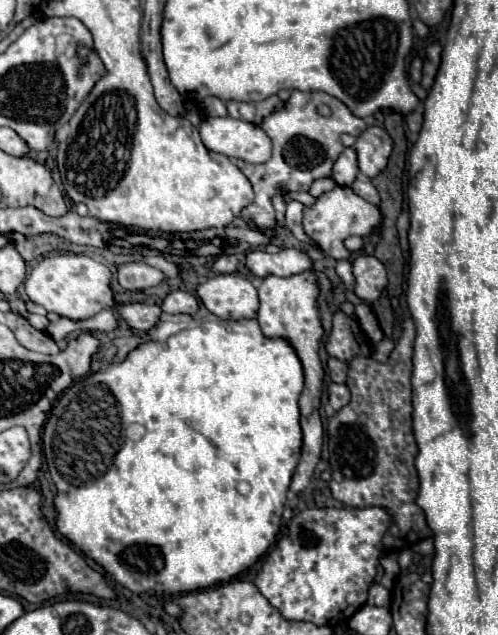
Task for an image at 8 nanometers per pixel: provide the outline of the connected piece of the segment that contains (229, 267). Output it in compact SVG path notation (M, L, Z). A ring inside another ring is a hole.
M223 256L223 258L217 258L217 260L213 262L211 272L215 272L215 274L223 274L223 272L235 272L235 270L237 270L237 266L239 266L239 258L237 258L237 256L231 256L231 258Z

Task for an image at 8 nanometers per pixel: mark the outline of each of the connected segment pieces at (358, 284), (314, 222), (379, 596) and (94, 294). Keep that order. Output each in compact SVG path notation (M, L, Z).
M367 254L357 256L353 260L353 276L355 276L353 292L367 304L375 302L387 286L387 270L375 256Z
M337 186L331 192L325 192L317 198L311 208L303 212L303 228L305 234L319 244L319 248L331 258L349 258L349 250L345 250L343 240L347 236L365 236L381 222L381 212L371 202L359 198L351 188Z
M373 584L371 588L369 588L369 600L367 600L367 604L371 604L371 606L389 606L389 590L387 588L383 588L383 586L379 586L379 584Z
M57 254L43 258L31 270L25 280L25 292L47 312L55 312L71 320L87 320L99 314L103 308L113 306L113 292L109 284L111 272L103 262L97 262L85 254Z

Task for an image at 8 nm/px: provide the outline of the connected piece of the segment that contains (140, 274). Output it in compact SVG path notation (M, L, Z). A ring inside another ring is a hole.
M129 262L117 268L117 280L125 290L143 290L157 286L163 280L163 272L143 262Z

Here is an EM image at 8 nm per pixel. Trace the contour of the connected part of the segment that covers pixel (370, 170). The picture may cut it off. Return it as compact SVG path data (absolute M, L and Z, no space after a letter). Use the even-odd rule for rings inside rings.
M369 126L355 144L361 174L365 174L367 178L375 178L379 172L383 172L391 156L391 148L393 142L389 134L379 126Z

